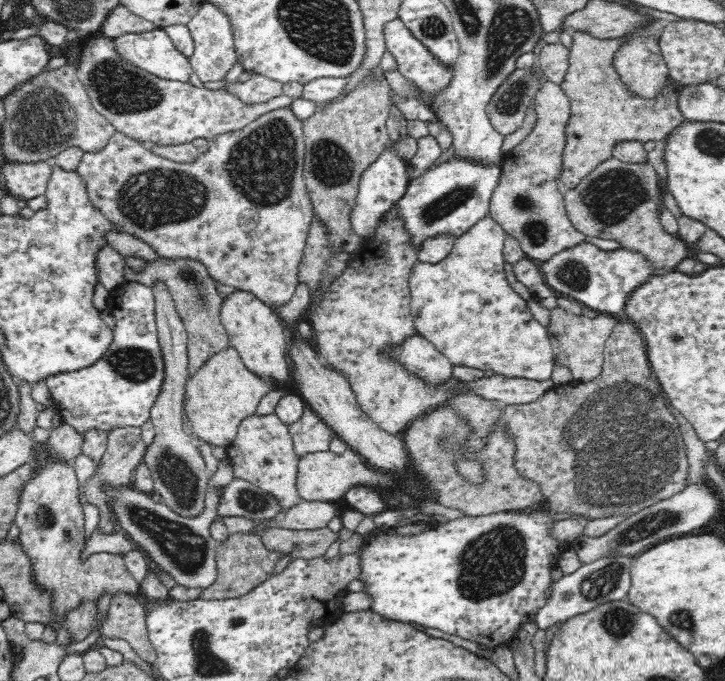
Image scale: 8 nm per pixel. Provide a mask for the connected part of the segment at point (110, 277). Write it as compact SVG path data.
M104 243L97 252L96 265L98 265L99 282L106 290L112 291L126 283L123 277L125 258L108 243Z

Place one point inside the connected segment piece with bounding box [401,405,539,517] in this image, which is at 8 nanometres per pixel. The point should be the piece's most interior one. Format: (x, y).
(432, 441)

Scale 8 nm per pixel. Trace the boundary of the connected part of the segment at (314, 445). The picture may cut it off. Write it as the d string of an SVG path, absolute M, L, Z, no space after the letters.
M308 404L300 421L290 426L289 432L292 433L294 449L299 457L312 452L330 450L332 438L336 436Z

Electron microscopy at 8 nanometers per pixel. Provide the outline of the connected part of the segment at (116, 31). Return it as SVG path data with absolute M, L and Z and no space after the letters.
M119 4L110 11L98 34L116 40L124 34L150 32L157 28L153 22L132 14L125 6Z

